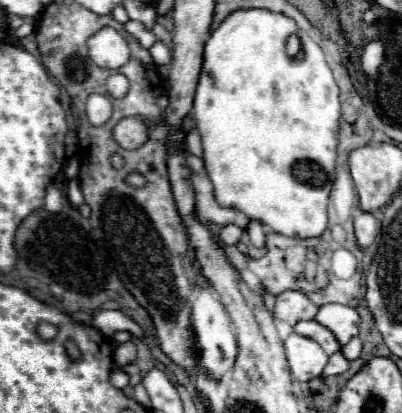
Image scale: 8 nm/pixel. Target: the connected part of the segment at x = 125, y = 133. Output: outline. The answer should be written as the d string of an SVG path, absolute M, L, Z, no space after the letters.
M128 116L114 126L114 140L126 150L140 148L142 144L146 144L148 138L150 126L146 124L146 120L142 120L142 116Z

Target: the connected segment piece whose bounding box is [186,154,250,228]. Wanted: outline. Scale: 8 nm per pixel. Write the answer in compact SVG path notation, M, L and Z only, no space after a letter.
M186 154L188 166L192 168L190 174L190 182L196 194L196 216L204 222L214 222L220 226L226 224L236 224L240 228L246 228L250 218L242 212L238 212L236 208L224 208L214 200L214 188L210 184L210 178L206 176L206 166L200 158Z

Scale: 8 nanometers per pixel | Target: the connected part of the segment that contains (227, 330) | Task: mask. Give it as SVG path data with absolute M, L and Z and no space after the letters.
M202 288L200 294L192 302L190 318L192 318L192 328L194 328L194 344L196 344L196 348L202 350L198 364L206 372L208 380L218 382L222 378L222 374L232 366L232 362L236 358L236 348L238 348L230 316L228 316L226 308L222 306L222 302L214 296L212 288Z

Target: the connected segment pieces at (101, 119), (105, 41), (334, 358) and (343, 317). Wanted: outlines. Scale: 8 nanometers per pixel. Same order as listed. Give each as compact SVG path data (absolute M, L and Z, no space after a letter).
M92 94L86 102L86 114L88 114L90 124L102 126L112 116L112 102L106 96Z
M102 28L88 40L90 58L94 64L110 70L118 70L130 58L130 50L126 40L114 28Z
M336 352L336 354L330 356L330 360L328 360L328 364L326 364L322 376L336 376L336 374L342 374L342 372L348 370L348 366L350 366L350 362L348 362L340 352Z
M326 304L318 310L316 322L326 326L340 344L348 344L354 336L358 336L360 316L356 308L344 304Z

